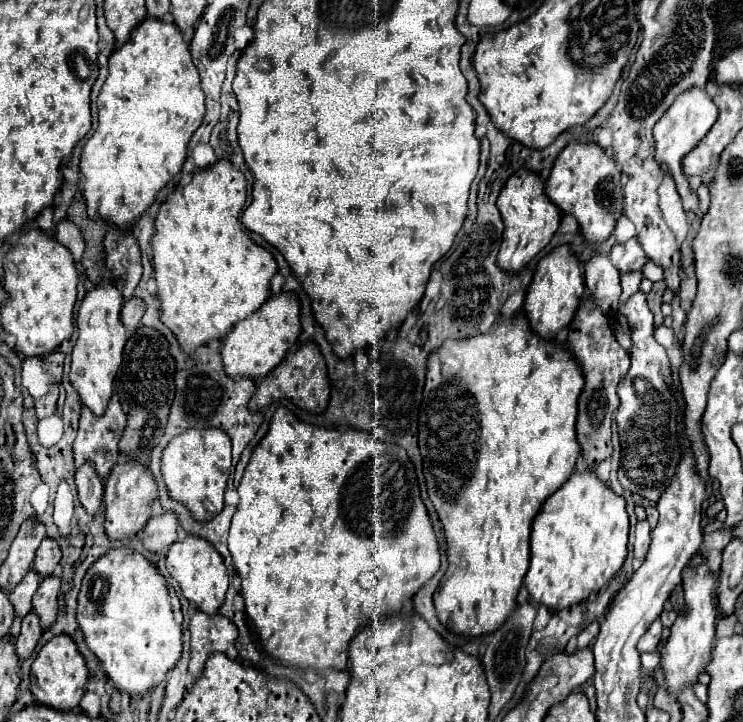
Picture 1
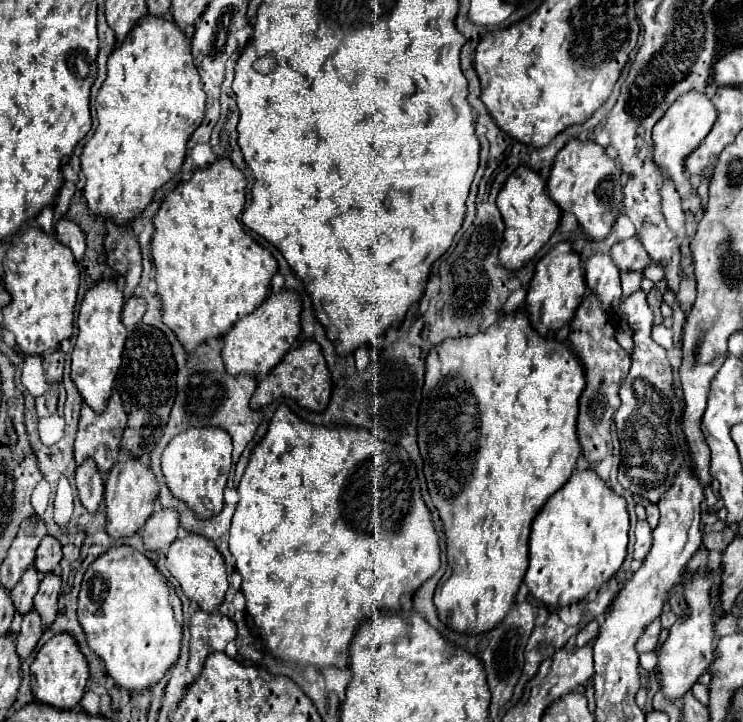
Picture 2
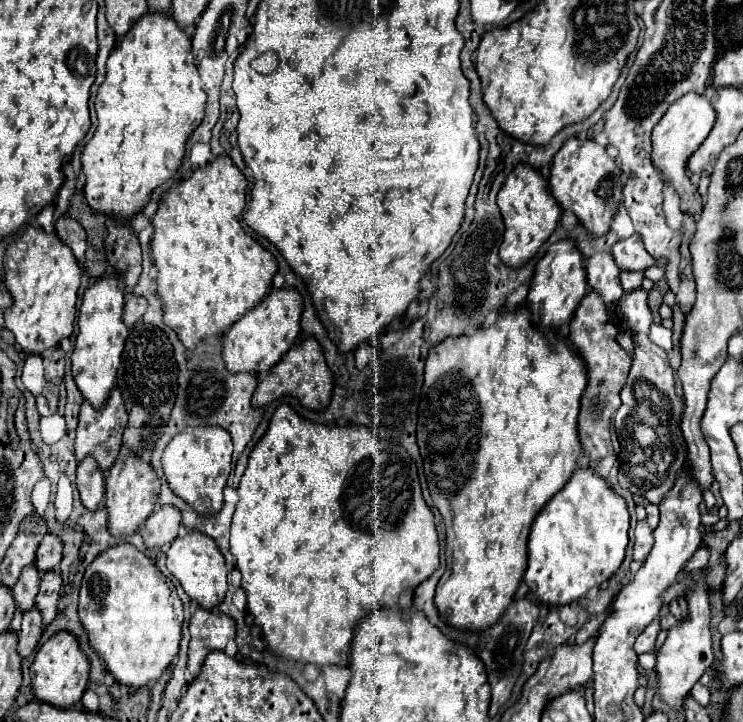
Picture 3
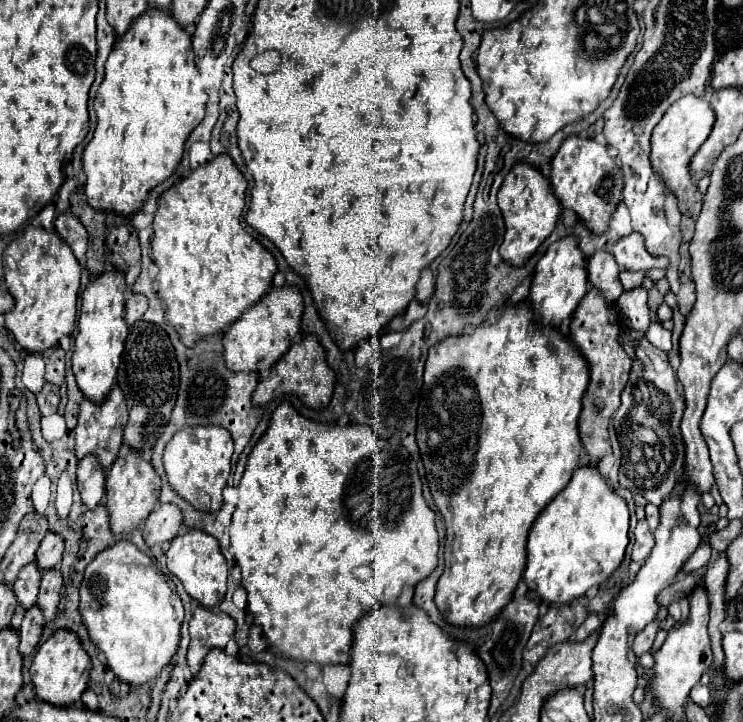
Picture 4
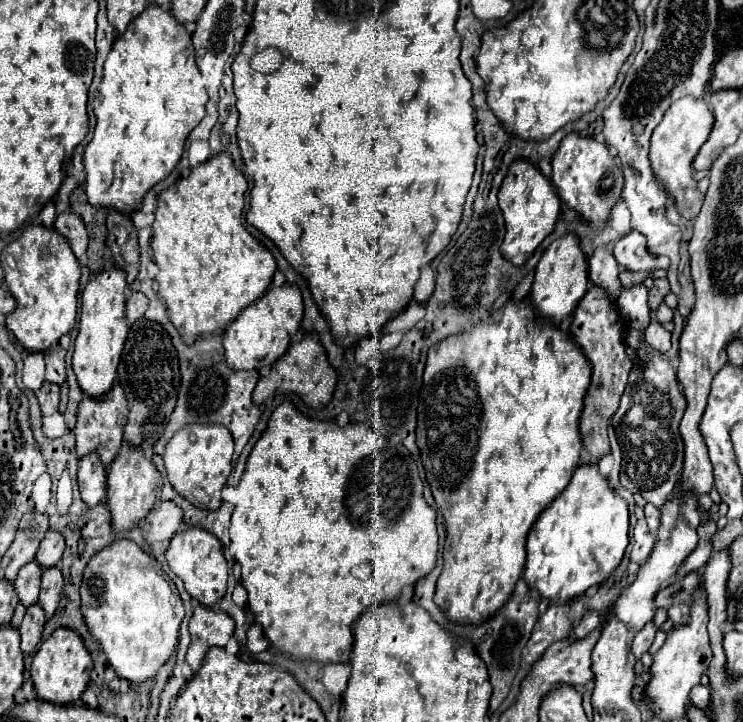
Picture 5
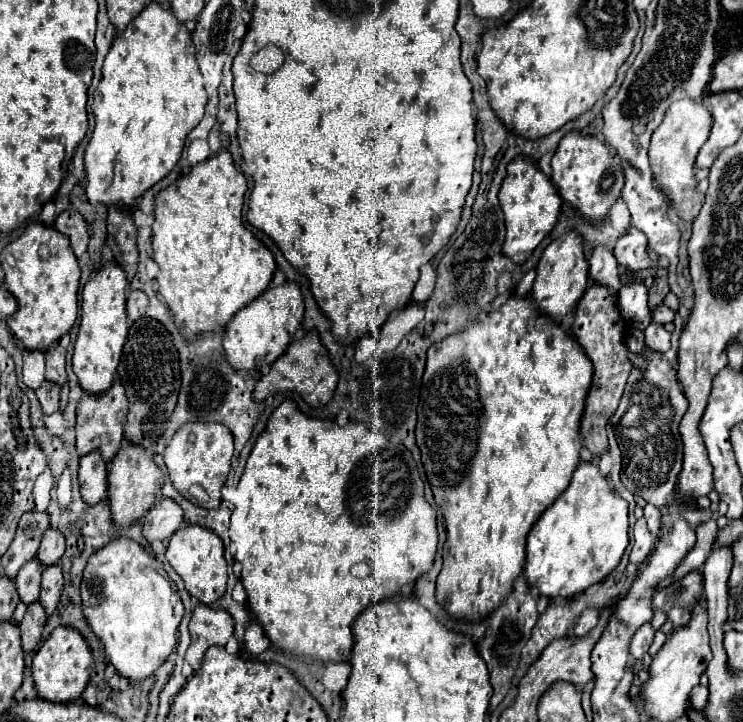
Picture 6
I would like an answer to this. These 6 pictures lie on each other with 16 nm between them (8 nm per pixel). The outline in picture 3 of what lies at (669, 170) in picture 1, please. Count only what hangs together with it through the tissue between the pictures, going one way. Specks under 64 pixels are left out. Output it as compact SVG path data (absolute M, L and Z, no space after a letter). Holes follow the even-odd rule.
M686 94L668 108L664 118L660 120L660 124L656 124L652 132L652 164L662 174L664 182L668 182L674 188L674 192L680 196L682 212L694 218L702 210L702 196L698 194L696 186L690 180L686 162L688 162L688 156L692 156L692 152L696 152L696 148L700 148L700 144L706 140L714 120L716 120L716 112L704 96Z

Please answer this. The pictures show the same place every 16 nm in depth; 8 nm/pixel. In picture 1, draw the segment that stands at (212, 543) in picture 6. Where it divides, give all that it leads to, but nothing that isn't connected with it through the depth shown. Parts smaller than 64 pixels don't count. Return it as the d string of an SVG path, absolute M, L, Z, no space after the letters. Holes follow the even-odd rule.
M186 536L184 540L176 540L176 544L172 544L166 554L166 568L180 584L182 594L194 602L198 610L214 614L222 606L224 594L228 590L228 574L224 558L216 552L216 548L212 548L212 544L208 544L208 540L200 540L200 536Z

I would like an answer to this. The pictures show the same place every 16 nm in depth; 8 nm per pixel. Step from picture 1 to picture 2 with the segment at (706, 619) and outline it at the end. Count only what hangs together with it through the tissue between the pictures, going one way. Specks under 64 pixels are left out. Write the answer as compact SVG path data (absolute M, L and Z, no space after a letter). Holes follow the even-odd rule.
M700 568L698 574L686 572L688 582L688 592L686 592L686 602L688 602L688 614L684 618L678 618L676 624L670 628L670 634L662 648L658 650L658 666L656 670L660 672L660 682L658 690L664 694L664 698L670 704L680 706L682 696L698 682L698 678L708 670L712 664L712 584L708 580L708 568Z

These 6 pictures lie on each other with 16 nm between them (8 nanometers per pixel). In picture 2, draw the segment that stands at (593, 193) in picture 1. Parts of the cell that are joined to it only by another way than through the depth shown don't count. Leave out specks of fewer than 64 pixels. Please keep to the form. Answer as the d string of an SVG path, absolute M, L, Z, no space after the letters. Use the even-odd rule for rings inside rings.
M574 138L568 140L566 146L554 158L552 172L548 178L548 192L562 210L570 210L578 218L588 238L600 240L608 236L612 222L622 206L620 176L622 170L618 170L616 160L606 154L606 148L590 140L582 142Z

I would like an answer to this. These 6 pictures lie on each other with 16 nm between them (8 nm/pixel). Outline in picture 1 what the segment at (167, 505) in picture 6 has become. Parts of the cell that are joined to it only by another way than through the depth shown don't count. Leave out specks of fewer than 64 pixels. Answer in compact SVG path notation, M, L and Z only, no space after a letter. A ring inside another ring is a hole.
M162 510L160 514L152 516L140 532L144 548L150 552L166 552L172 542L178 538L178 520L176 512Z

